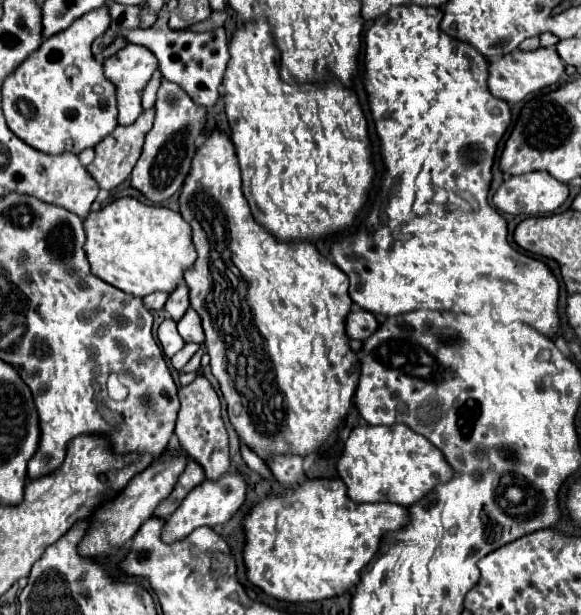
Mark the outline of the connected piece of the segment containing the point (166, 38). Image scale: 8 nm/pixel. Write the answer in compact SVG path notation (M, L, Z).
M222 27L208 31L208 33L170 31L170 29L162 29L162 31L132 29L132 31L122 31L118 35L124 35L130 43L140 43L140 45L148 47L158 57L162 77L182 85L182 89L186 89L186 93L194 101L198 101L206 107L212 107L218 101L218 97L220 97L218 89L222 85L224 71L226 71L226 65L230 61L228 37L226 37L226 31Z

